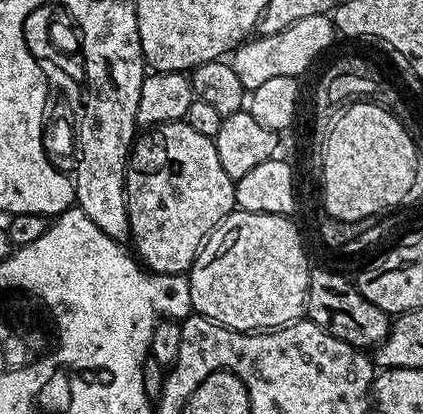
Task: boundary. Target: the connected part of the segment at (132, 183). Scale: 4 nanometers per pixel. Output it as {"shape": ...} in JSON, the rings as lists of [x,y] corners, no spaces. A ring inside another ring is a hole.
{"shape":[[[185,120],[145,130],[135,140],[126,170],[126,206],[133,252],[151,274],[185,274],[194,266],[202,244],[234,212],[236,182],[220,167],[213,140],[192,131]]]}

